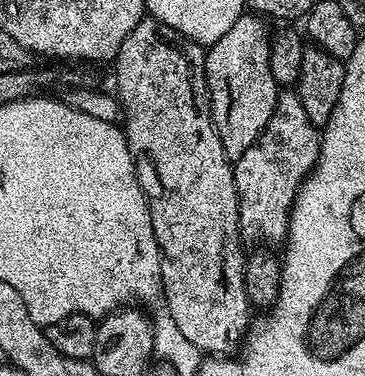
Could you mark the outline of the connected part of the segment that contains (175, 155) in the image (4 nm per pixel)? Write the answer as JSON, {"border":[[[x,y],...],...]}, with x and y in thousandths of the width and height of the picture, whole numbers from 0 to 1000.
{"border":[[[397,43],[395,53],[381,56],[345,93],[323,146],[312,154],[318,173],[318,237],[315,255],[323,261],[334,293],[334,351],[351,375],[351,399],[362,415],[362,431],[373,436],[373,473],[395,511],[395,527],[405,532],[405,559],[411,582],[422,604],[427,644],[438,660],[438,753],[444,761],[444,801],[452,801],[455,830],[488,859],[499,878],[499,891],[532,912],[532,923],[548,928],[559,944],[636,944],[660,926],[674,888],[685,872],[685,803],[679,779],[668,771],[668,710],[674,702],[671,654],[663,649],[658,628],[658,532],[647,516],[647,479],[636,463],[638,431],[619,412],[608,391],[608,370],[597,359],[592,332],[581,322],[581,277],[570,250],[570,223],[564,221],[564,189],[559,186],[562,122],[545,120],[540,109],[510,104],[488,82],[455,72],[455,61],[425,56],[419,45]]]}

